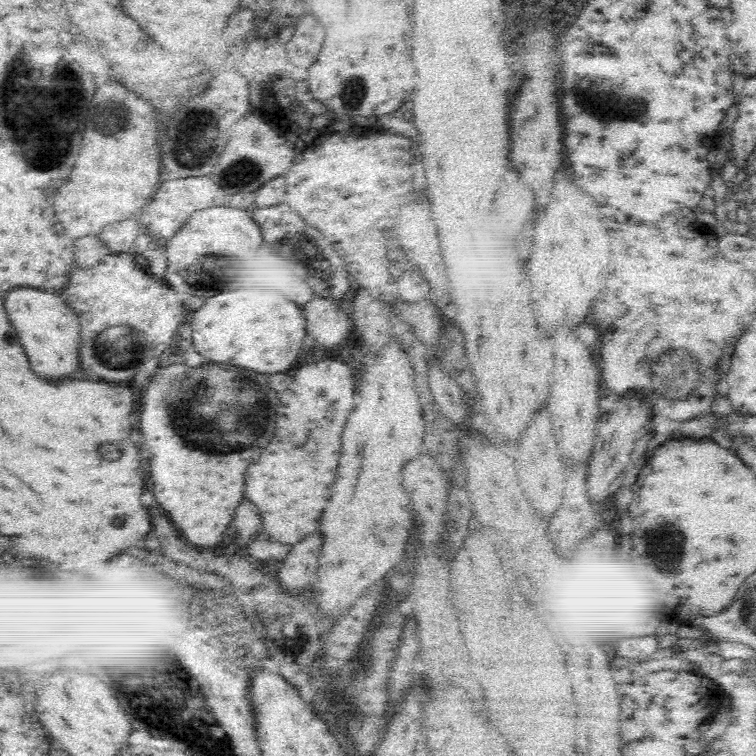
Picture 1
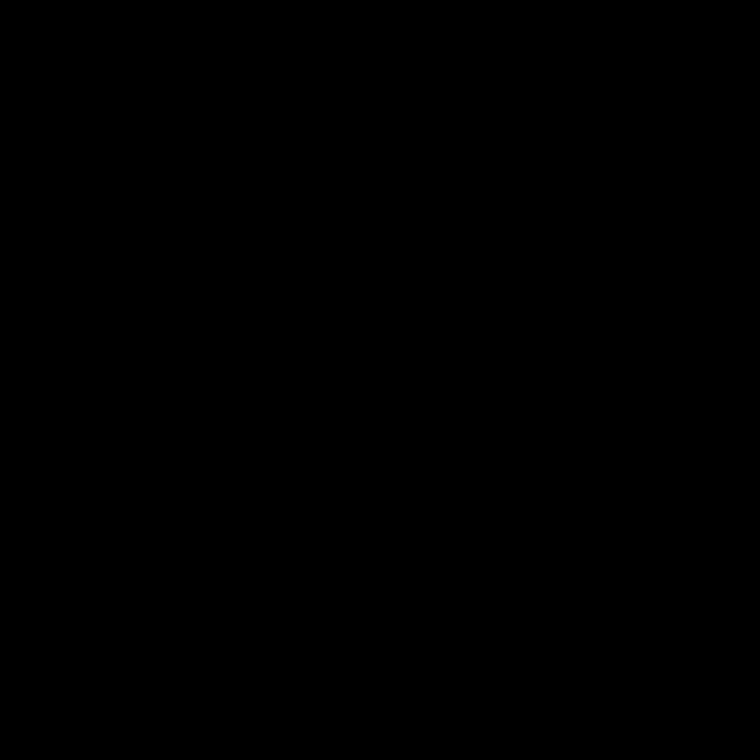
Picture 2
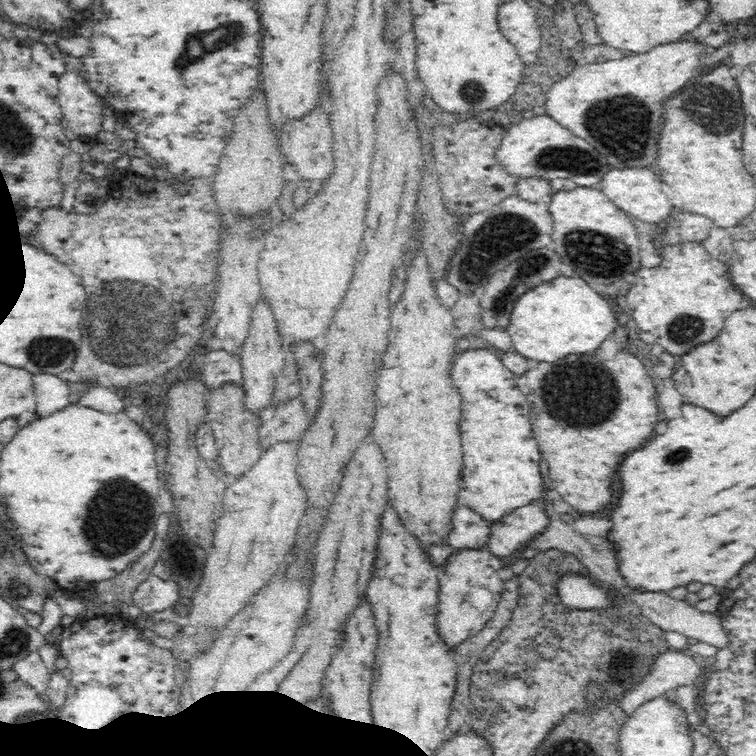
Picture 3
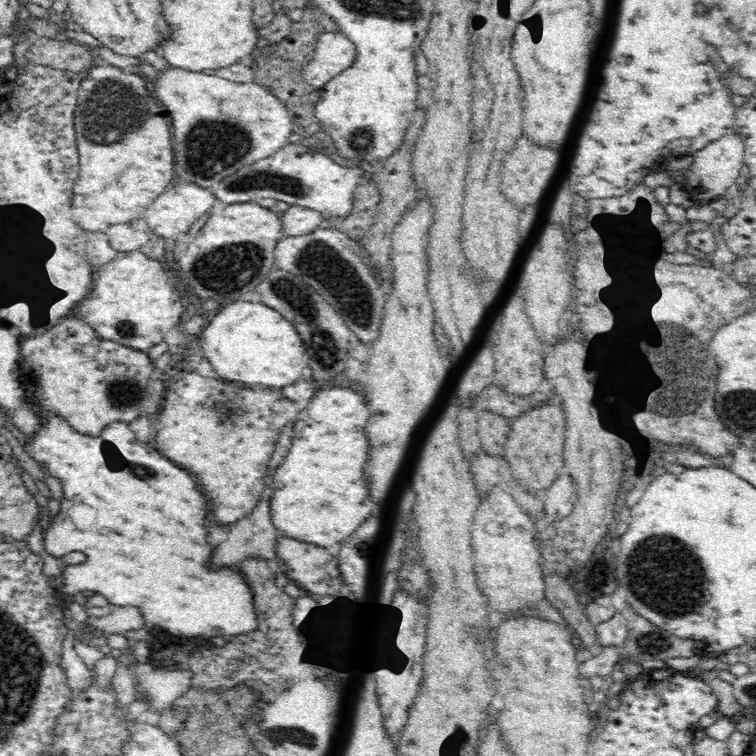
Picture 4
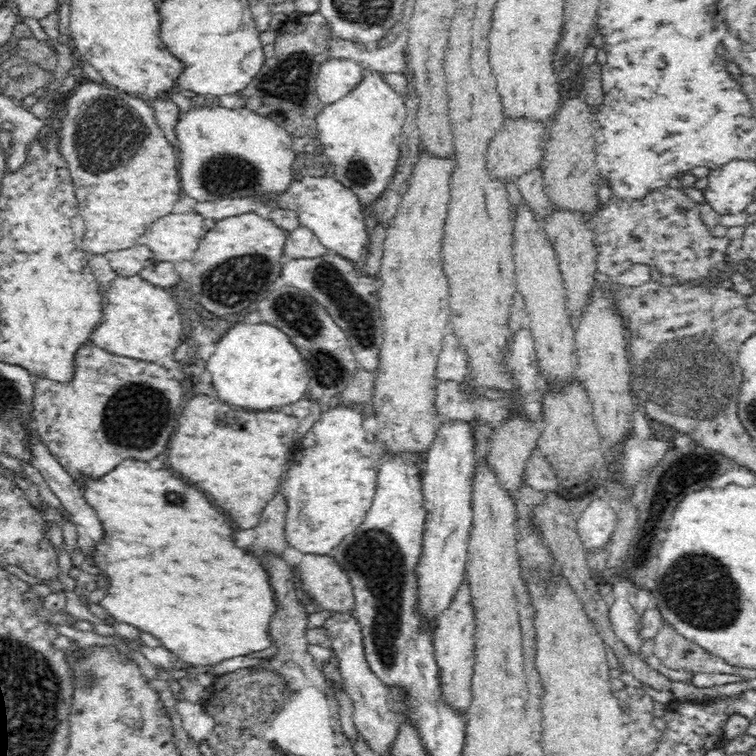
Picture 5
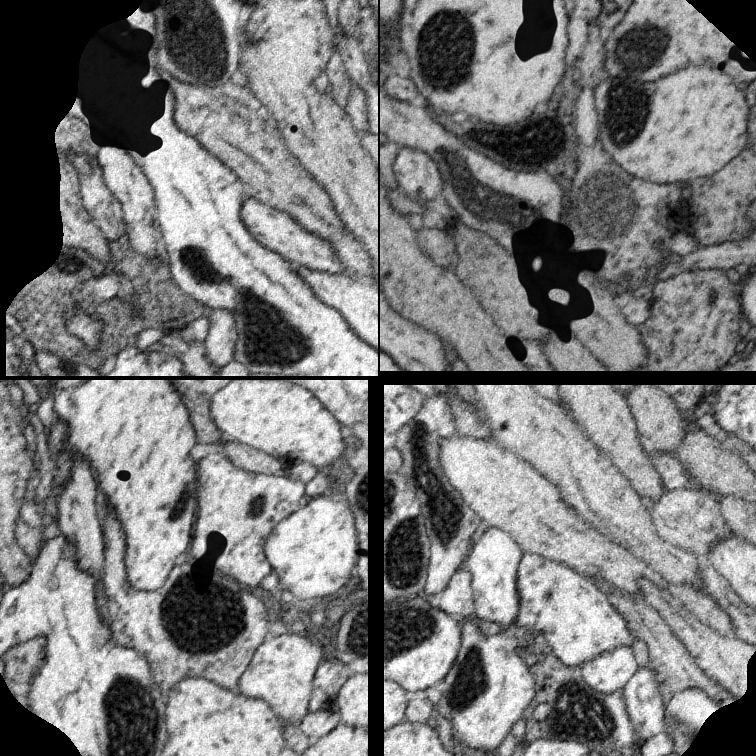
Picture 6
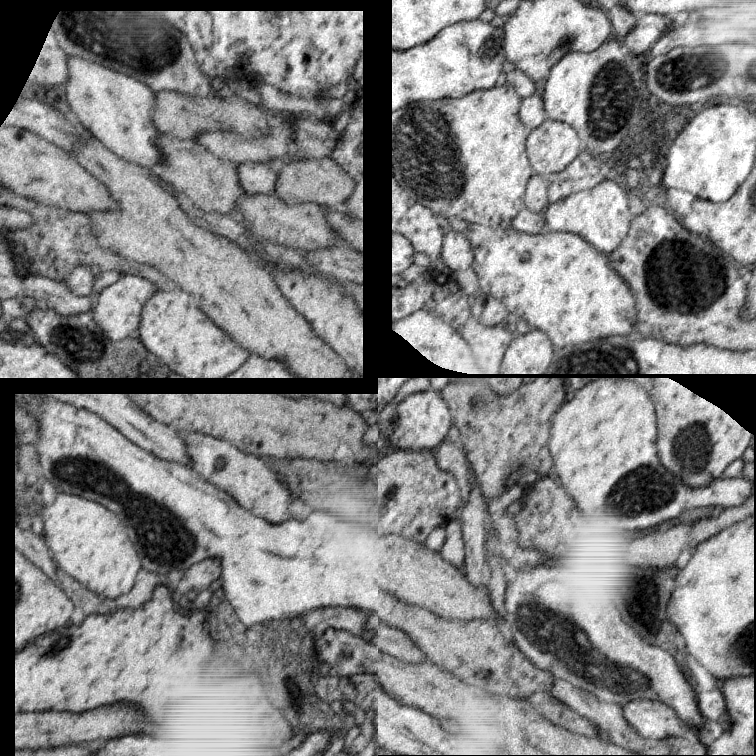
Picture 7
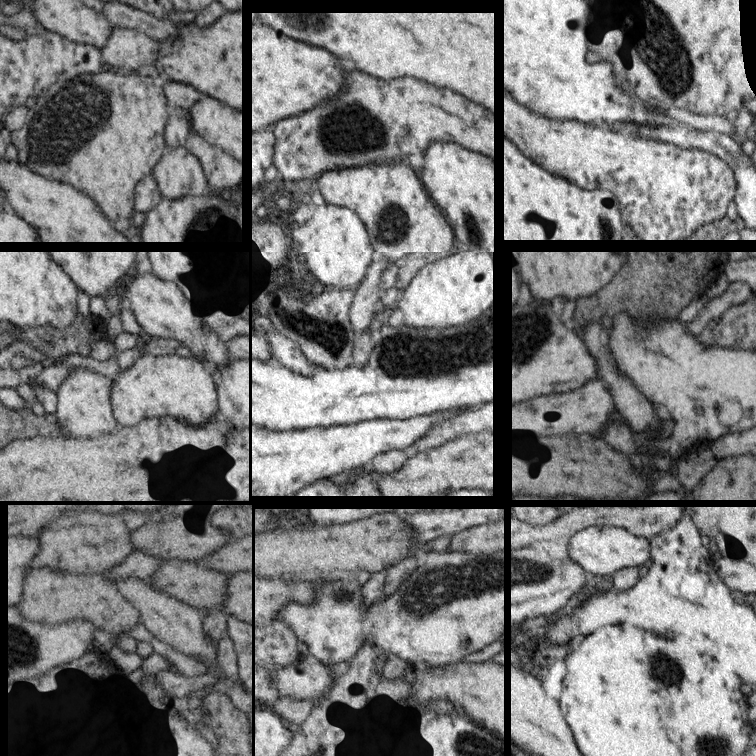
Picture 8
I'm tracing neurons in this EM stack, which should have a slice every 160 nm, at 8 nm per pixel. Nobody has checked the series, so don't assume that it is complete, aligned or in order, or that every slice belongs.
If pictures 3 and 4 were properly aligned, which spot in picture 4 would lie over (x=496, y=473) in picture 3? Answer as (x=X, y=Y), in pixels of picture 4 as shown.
(x=315, y=502)

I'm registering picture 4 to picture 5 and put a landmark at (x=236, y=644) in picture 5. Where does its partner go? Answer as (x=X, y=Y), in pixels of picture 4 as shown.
(x=226, y=627)

